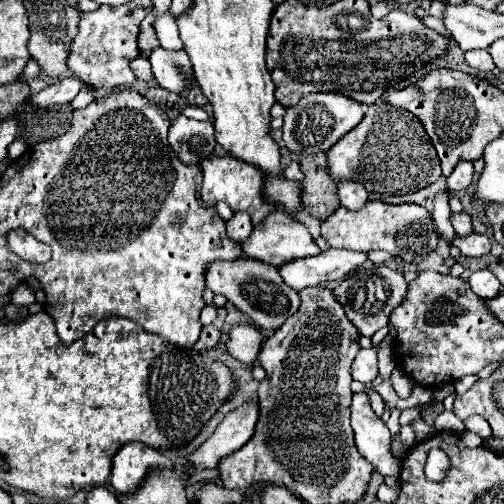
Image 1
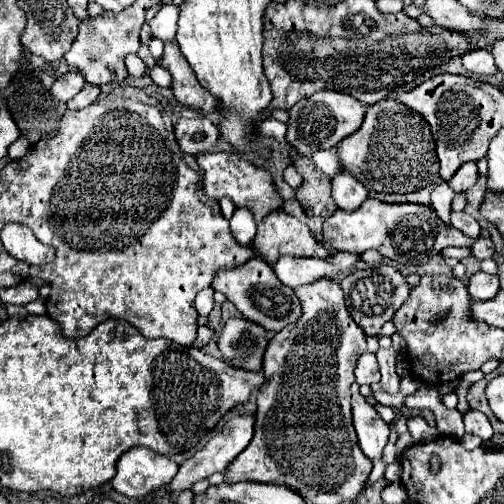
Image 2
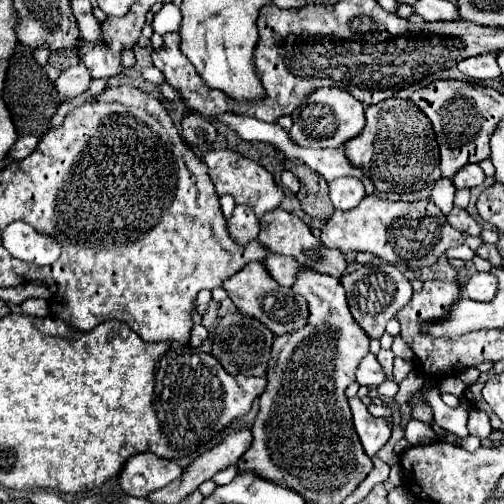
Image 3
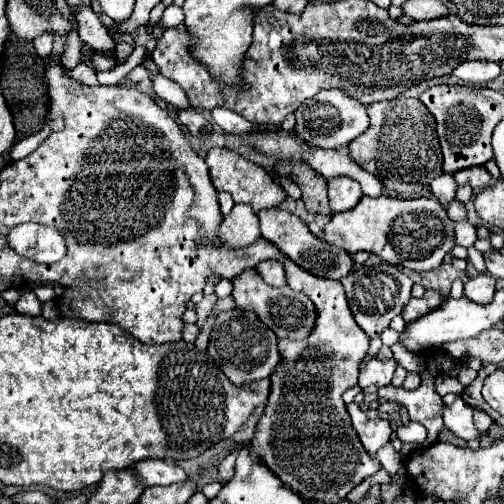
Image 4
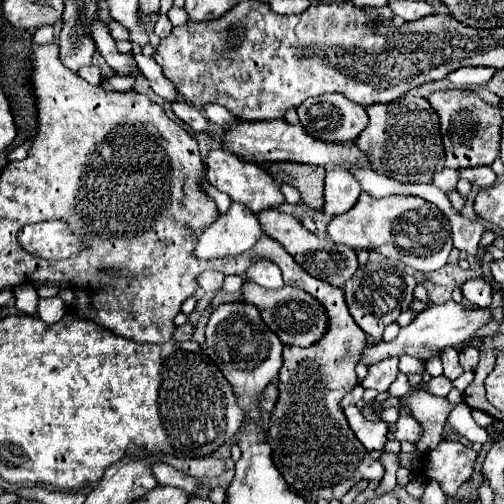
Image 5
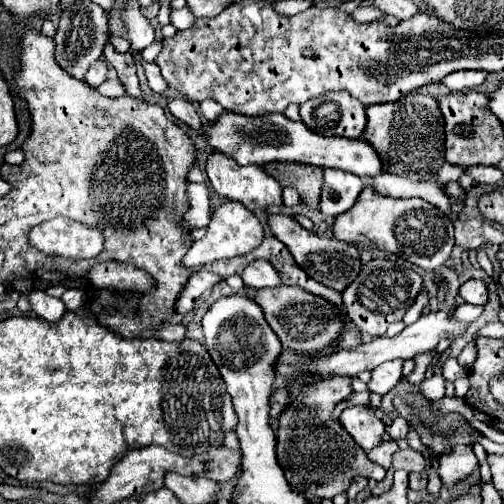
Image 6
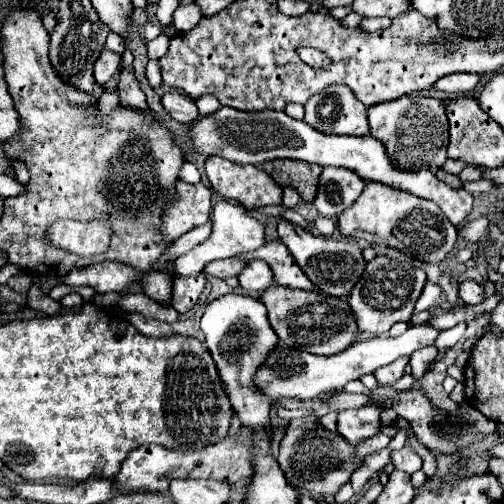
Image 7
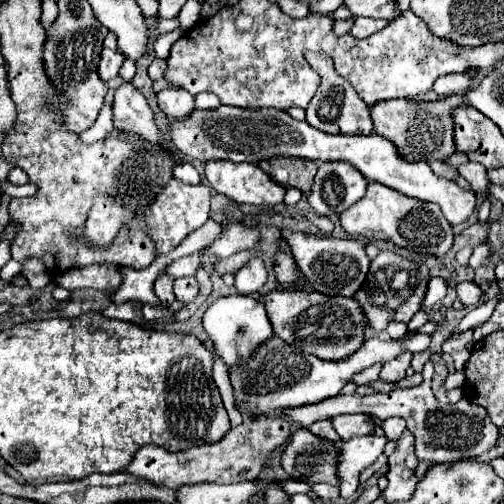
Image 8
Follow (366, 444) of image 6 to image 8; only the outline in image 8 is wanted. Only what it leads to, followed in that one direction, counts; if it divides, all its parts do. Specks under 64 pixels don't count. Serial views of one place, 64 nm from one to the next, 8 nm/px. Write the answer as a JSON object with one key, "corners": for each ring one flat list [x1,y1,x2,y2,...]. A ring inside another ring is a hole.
{"corners":[[338,414,330,418,334,430,346,442,352,436,364,436,374,432,374,422,370,420,368,414]]}

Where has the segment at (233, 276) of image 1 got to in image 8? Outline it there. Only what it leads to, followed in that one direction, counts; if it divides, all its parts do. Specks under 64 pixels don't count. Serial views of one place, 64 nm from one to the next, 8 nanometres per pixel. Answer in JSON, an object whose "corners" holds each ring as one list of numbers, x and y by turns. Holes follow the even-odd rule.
{"corners":[[276,288,264,298,264,306,276,336,288,344,296,344,296,348,304,348,304,352,310,352,320,360,344,360,358,352,366,340,366,316,356,298]]}

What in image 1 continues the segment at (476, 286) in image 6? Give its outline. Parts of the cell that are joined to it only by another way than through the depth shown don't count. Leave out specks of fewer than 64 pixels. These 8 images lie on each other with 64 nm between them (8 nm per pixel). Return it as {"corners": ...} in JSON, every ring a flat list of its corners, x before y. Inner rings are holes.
{"corners":[[478,270,478,272,474,272,468,282,470,282,472,292,474,292,478,298,482,298,482,300,492,300,492,298,500,292,500,282,498,282,498,278,496,278,492,272,488,272,488,270]]}

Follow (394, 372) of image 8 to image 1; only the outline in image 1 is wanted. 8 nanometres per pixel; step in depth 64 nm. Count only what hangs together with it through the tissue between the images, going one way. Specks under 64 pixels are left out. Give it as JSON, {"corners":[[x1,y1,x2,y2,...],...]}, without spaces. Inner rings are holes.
{"corners":[[360,350,352,364,352,378,362,384,372,384,376,376,378,376,376,350]]}

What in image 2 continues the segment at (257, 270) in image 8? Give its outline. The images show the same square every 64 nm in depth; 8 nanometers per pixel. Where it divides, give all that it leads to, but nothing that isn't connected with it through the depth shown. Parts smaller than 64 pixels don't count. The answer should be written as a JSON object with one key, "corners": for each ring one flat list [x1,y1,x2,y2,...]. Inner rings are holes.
{"corners":[[336,252,330,260,280,256,272,264,272,270,276,272,282,284,296,288,300,284,308,284,318,278,336,278,340,272,354,266,358,260,360,260,358,254,348,254,348,252]]}

